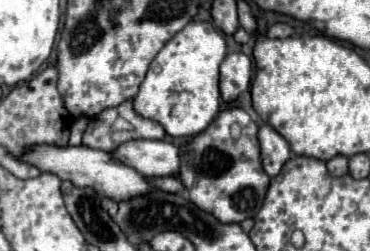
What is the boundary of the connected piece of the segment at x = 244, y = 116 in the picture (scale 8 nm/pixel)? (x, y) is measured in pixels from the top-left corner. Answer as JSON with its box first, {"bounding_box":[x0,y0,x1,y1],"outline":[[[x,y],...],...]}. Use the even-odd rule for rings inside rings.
{"bounding_box":[178,106,270,224],"outline":[[[234,106],[222,110],[204,132],[182,146],[182,170],[178,172],[178,178],[188,190],[190,202],[208,214],[214,214],[214,218],[218,218],[222,224],[240,224],[246,218],[254,218],[264,202],[270,178],[262,170],[256,134],[258,124],[246,110]],[[234,122],[238,122],[242,128],[242,136],[238,140],[234,140],[230,134],[230,126]]]}

